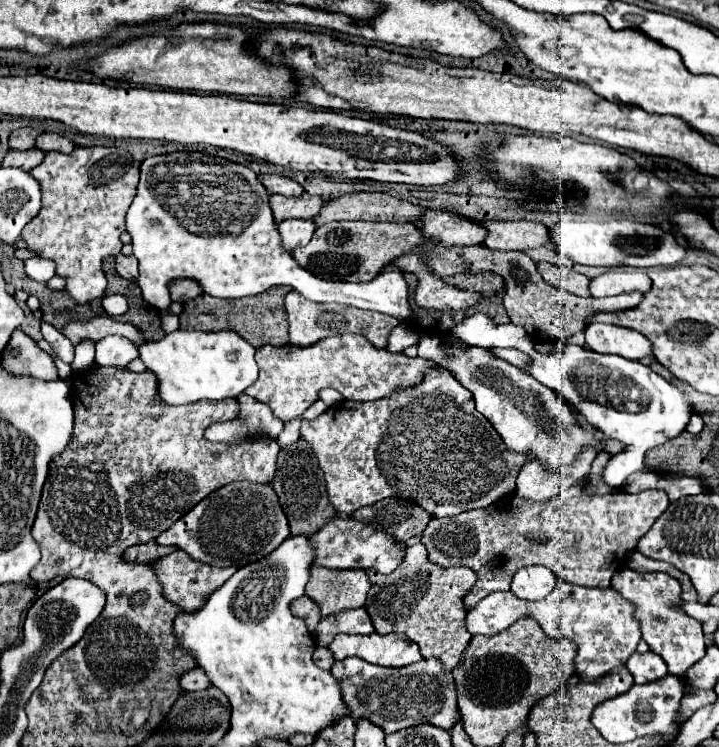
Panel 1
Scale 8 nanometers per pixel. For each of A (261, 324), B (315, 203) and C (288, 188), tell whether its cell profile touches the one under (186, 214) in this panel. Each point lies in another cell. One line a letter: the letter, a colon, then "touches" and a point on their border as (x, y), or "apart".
A: touches (231, 298)
B: touches (271, 211)
C: touches (263, 185)

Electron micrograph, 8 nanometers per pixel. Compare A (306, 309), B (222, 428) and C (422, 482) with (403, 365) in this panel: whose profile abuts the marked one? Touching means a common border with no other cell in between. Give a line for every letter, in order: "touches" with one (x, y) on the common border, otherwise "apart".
A: touches (338, 335)
B: touches (267, 405)
C: touches (394, 391)

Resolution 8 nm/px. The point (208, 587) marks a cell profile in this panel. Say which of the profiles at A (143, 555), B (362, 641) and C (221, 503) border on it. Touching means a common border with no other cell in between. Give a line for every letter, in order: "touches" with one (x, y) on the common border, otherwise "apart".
A: touches (164, 556)
B: apart
C: touches (205, 562)

